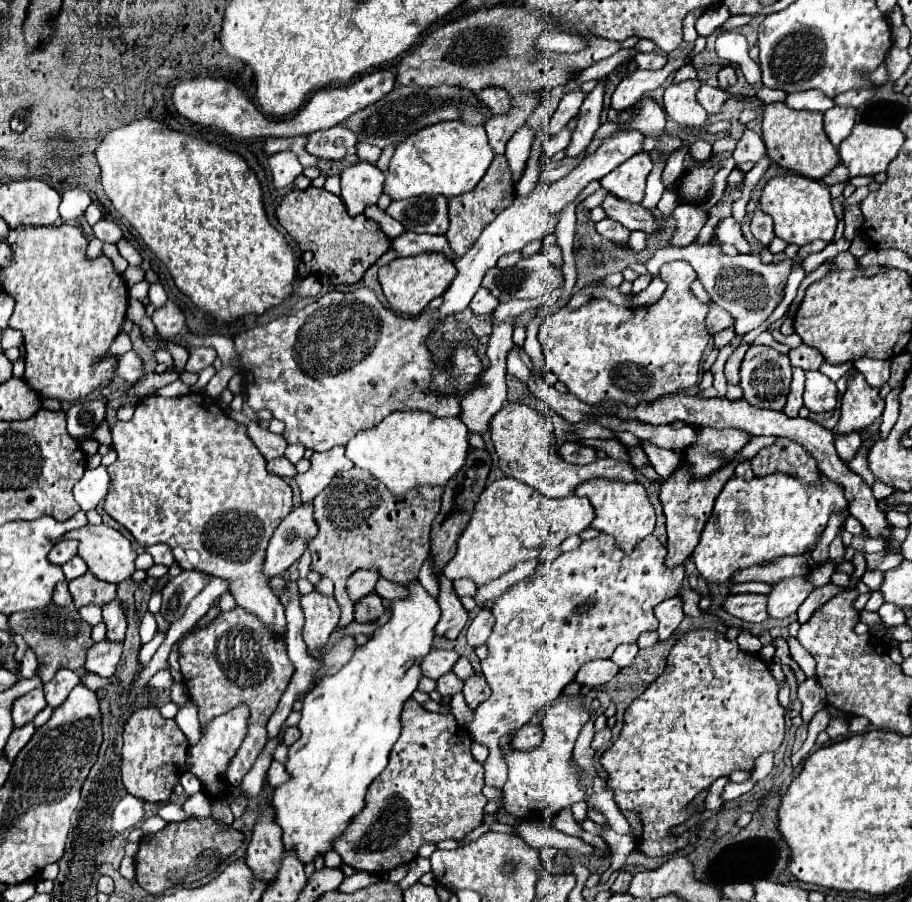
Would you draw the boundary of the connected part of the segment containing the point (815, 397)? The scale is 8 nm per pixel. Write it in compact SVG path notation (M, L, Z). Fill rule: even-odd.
M805 370L803 402L811 412L833 412L837 406L835 382L817 370Z

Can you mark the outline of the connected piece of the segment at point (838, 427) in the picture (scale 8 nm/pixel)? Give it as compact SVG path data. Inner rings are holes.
M857 374L849 384L847 392L841 398L841 416L835 424L835 434L861 434L873 424L881 412L885 402L879 398L879 390L867 386L863 374Z

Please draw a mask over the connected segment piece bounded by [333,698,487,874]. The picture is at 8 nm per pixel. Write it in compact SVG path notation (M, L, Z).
M409 698L403 706L403 732L389 754L387 768L373 780L365 796L365 808L349 822L347 830L333 840L333 850L345 864L355 870L367 870L371 874L385 874L399 864L409 864L417 858L417 850L423 844L437 844L439 840L459 840L483 822L483 808L487 798L481 794L483 764L475 762L469 748L471 736L461 730L453 716L427 712L421 704Z

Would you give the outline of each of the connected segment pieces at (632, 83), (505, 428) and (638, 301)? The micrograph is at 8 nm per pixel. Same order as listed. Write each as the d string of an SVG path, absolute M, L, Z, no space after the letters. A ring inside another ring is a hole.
M671 56L669 64L661 70L637 70L631 76L623 78L623 82L617 84L617 88L611 96L611 108L615 108L619 112L619 110L625 110L627 104L635 104L637 98L641 98L645 92L659 88L673 70L678 70L687 61L688 58L673 59ZM651 86L655 86L655 88L651 88Z
M505 404L491 420L491 438L495 442L495 450L499 456L499 468L505 472L505 476L513 476L521 482L527 482L529 486L541 490L547 498L563 498L571 496L575 488L587 480L593 478L605 478L605 480L621 480L621 482L633 482L633 466L621 460L605 458L597 460L585 466L569 464L561 458L559 446L551 444L551 428L549 420L541 416L535 408L525 404Z
M653 278L651 284L639 292L639 294L629 294L629 308L637 308L637 306L647 306L657 302L657 298L661 298L665 292L665 284L661 282L661 278Z

